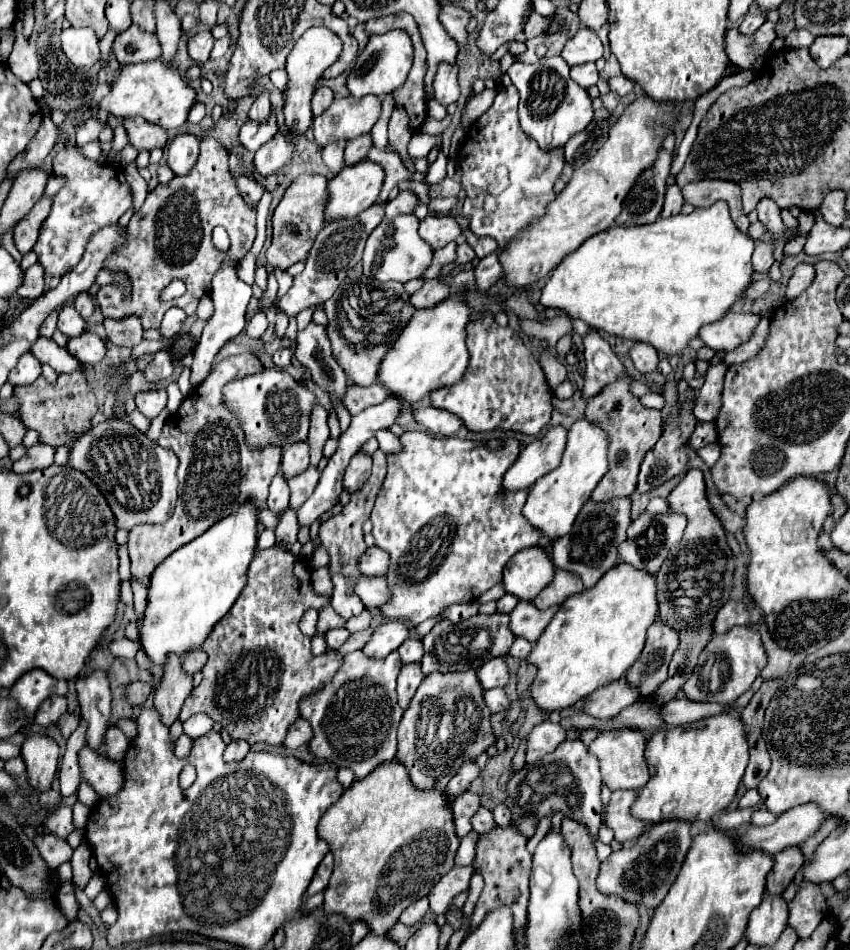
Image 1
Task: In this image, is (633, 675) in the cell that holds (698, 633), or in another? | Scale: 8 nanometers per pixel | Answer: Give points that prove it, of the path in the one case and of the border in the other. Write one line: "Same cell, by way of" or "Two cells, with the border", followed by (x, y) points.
Two cells, with the border (651, 697), (658, 688), (658, 685), (661, 685), (668, 678), (670, 661), (676, 649), (680, 646), (680, 634), (677, 630), (665, 621), (658, 619)

